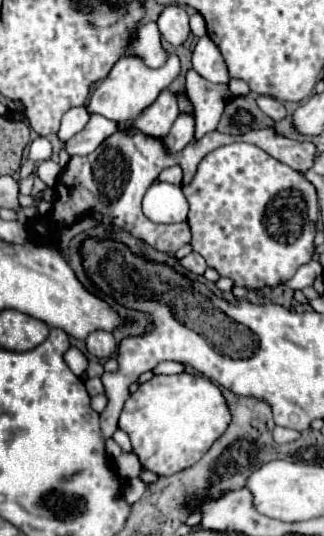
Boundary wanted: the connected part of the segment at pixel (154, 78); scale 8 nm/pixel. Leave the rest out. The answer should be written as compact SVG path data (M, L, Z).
M175 54L169 56L169 60L165 62L165 66L153 70L147 68L141 58L135 56L121 56L115 66L111 68L109 76L103 78L97 88L91 92L89 104L85 106L89 114L103 114L105 118L111 118L113 122L119 122L119 130L125 134L135 134L137 128L131 126L131 122L135 122L135 118L139 118L139 114L143 114L143 110L147 110L147 106L151 106L151 102L155 102L155 98L169 88L169 84L175 80L175 76L179 74L179 58Z

